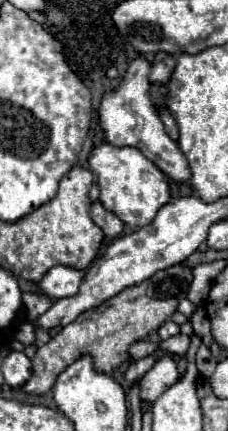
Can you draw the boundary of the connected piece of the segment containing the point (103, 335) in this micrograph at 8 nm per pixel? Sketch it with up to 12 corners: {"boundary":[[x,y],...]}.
{"boundary":[[173,265],[81,313],[33,357],[37,395],[83,355],[111,373],[187,295]]}

